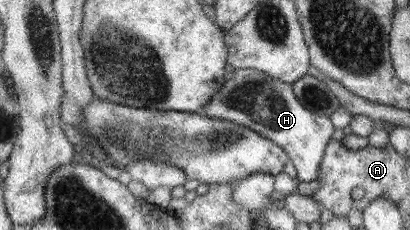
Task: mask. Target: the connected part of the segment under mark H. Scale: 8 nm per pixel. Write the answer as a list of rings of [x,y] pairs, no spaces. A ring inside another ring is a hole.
[[[236,69],[230,76],[203,110],[192,113],[250,127],[250,130],[257,131],[287,151],[300,182],[311,182],[318,178],[326,145],[332,140],[332,133],[336,128],[333,121],[329,117],[312,114],[298,102],[291,84],[271,77],[261,70]]]

